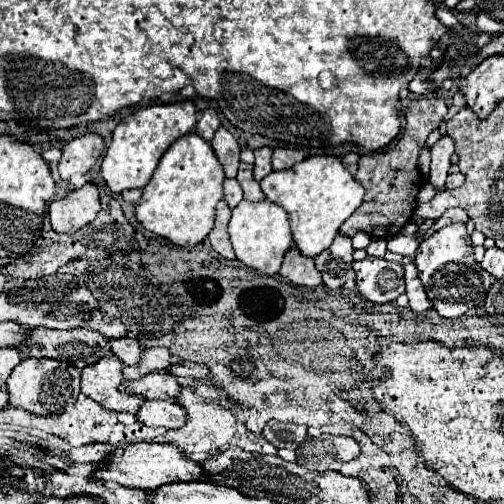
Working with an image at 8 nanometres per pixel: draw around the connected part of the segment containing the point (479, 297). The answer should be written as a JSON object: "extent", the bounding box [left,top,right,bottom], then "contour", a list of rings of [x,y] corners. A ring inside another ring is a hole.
{"extent":[416,223,494,319],"contour":[[[452,223],[438,229],[434,235],[424,239],[416,251],[416,267],[426,289],[432,307],[438,311],[440,317],[452,319],[464,315],[472,307],[484,305],[486,293],[490,291],[494,277],[482,269],[478,261],[474,261],[470,235],[464,223]]]}

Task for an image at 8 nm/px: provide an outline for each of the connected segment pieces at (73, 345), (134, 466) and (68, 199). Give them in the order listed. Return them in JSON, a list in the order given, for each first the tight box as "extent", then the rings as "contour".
[{"extent":[18,329,110,369],"contour":[[[32,329],[26,343],[18,345],[18,349],[28,347],[30,357],[52,357],[58,361],[70,361],[78,369],[92,365],[102,357],[110,357],[110,339],[94,333],[92,329]]]},{"extent":[94,443,206,491],"contour":[[[136,443],[128,445],[126,449],[118,449],[110,457],[110,465],[106,469],[98,469],[94,479],[98,481],[112,481],[118,485],[134,487],[134,489],[144,489],[144,491],[154,491],[158,485],[168,485],[176,481],[198,481],[204,479],[206,471],[198,461],[188,459],[188,455],[172,443]]]},{"extent":[48,183,100,233],"contour":[[[86,183],[84,187],[70,191],[66,197],[52,201],[48,211],[54,231],[74,233],[96,219],[100,211],[98,187],[94,183]]]}]

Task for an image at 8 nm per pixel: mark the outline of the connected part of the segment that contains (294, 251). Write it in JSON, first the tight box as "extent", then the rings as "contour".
{"extent":[280,245,322,287],"contour":[[[292,245],[286,255],[284,255],[284,263],[280,269],[280,275],[286,277],[288,281],[296,283],[296,285],[310,285],[310,287],[318,287],[322,283],[322,275],[318,273],[314,259],[312,257],[302,257],[298,253],[298,247]]]}

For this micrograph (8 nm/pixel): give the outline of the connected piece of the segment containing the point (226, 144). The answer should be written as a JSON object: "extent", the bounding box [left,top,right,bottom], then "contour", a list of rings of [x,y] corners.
{"extent":[210,127,240,177],"contour":[[[220,127],[212,141],[210,141],[216,157],[220,159],[226,177],[236,177],[238,171],[238,163],[240,163],[240,147],[236,143],[236,139],[232,137],[232,133],[226,127]]]}

